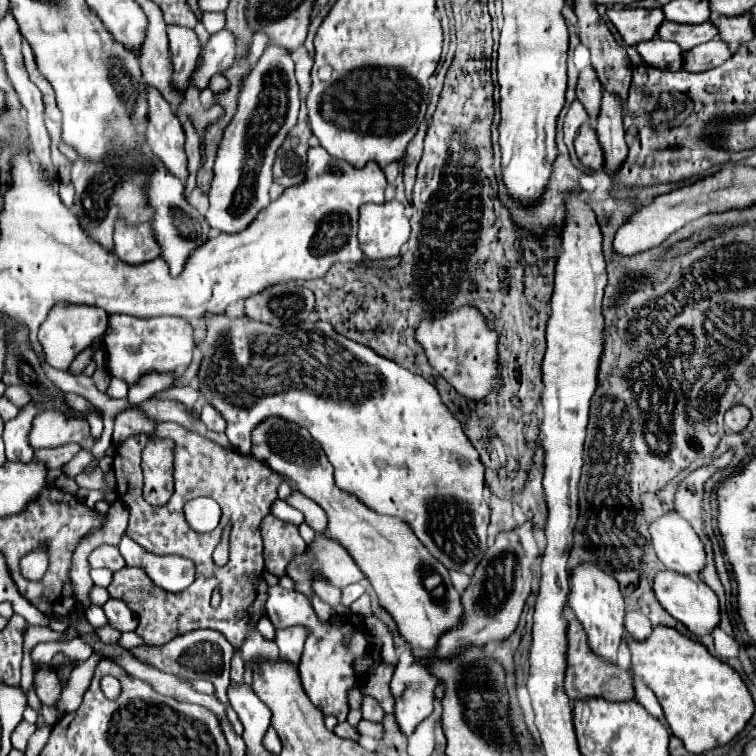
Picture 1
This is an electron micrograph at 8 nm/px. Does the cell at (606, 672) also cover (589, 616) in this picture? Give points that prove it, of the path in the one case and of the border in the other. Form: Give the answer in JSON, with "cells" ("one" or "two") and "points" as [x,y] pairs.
{"cells":"two","points":[[576,618],[580,620],[581,626],[584,626],[590,649],[596,655],[606,659],[606,661],[616,664]]}

